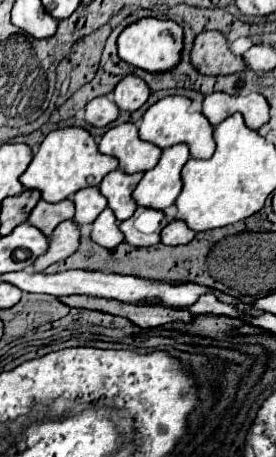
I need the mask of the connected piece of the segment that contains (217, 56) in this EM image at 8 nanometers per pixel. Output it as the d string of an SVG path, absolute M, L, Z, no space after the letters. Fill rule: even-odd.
M202 32L194 40L192 62L200 74L206 76L226 76L236 74L246 68L242 56L234 56L228 48L224 34L220 32Z

